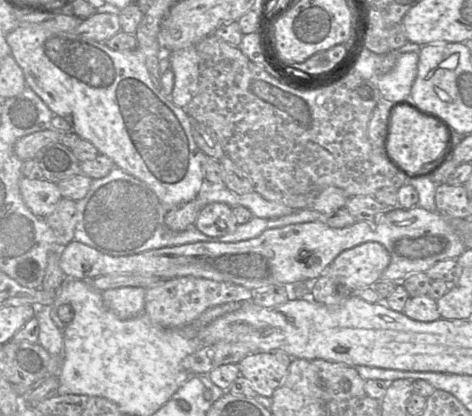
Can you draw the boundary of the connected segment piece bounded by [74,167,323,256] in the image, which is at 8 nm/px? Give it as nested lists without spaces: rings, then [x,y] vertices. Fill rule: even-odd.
[[[115,167],[107,176],[101,179],[92,180],[86,196],[82,200],[76,202],[77,223],[74,231],[74,240],[110,256],[128,256],[167,246],[177,246],[196,242],[240,242],[253,239],[268,229],[286,227],[292,224],[323,221],[323,213],[304,208],[301,210],[294,210],[293,213],[278,218],[265,219],[253,217],[247,223],[238,225],[235,231],[230,234],[220,237],[210,237],[200,232],[195,226],[181,232],[170,230],[165,225],[165,215],[168,210],[169,208],[160,201],[154,191],[145,183],[132,175],[127,174],[122,169]]]

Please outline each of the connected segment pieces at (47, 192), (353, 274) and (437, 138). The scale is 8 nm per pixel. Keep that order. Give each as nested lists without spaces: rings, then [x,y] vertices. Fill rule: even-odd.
[[[22,177],[20,193],[25,205],[36,216],[46,218],[62,199],[57,183],[48,180],[32,180]]]
[[[366,242],[340,253],[331,263],[331,275],[350,291],[373,287],[390,263],[390,254],[378,242]]]
[[[399,106],[390,115],[386,152],[398,167],[412,175],[440,155],[446,139],[446,129],[438,121],[420,115],[409,106]]]

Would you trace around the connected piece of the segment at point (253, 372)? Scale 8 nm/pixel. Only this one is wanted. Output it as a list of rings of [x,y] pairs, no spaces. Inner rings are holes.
[[[282,350],[263,353],[251,353],[239,363],[240,374],[245,377],[252,388],[261,396],[272,398],[274,391],[284,381],[293,358]]]

